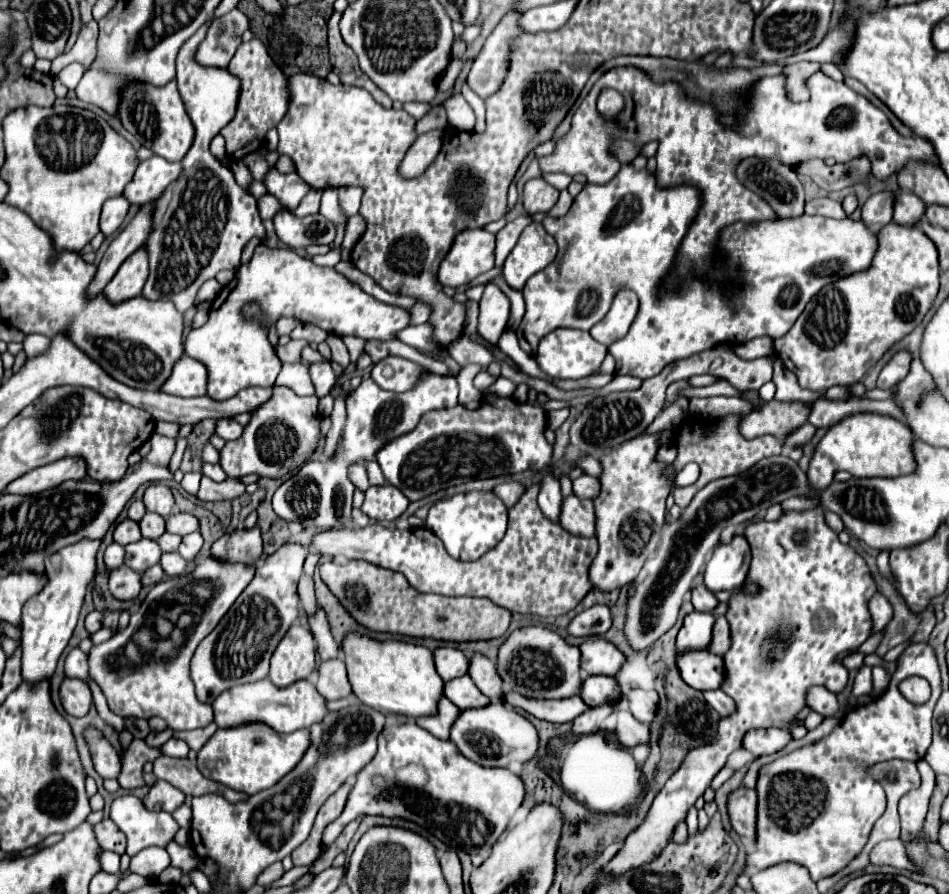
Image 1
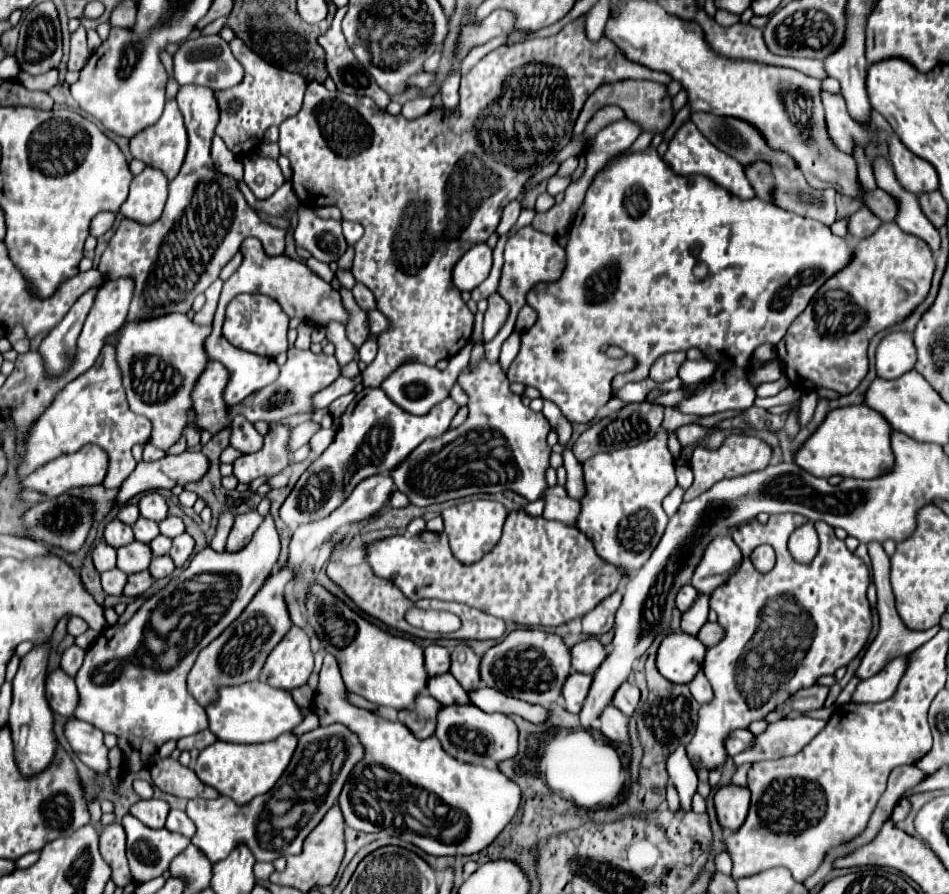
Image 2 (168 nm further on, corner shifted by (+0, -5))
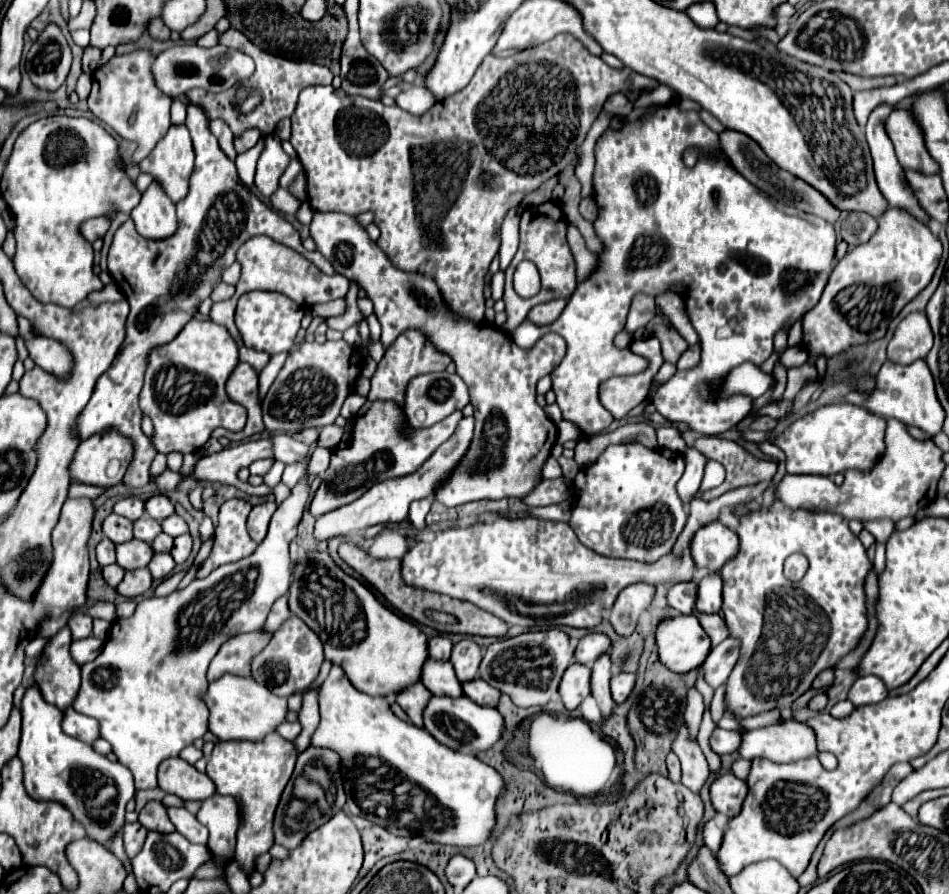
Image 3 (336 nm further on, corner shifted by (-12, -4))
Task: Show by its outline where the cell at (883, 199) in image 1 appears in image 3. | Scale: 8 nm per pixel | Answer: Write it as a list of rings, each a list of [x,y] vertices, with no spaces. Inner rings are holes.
[[[850,212],[848,218],[842,222],[842,238],[850,246],[858,246],[870,240],[870,236],[876,234],[876,228],[878,220],[874,216],[868,216],[866,212]]]

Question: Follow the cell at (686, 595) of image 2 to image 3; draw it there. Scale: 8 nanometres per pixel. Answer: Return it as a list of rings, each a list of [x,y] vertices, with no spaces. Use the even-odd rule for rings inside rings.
[[[690,580],[688,584],[674,584],[668,590],[668,604],[680,614],[692,614],[696,602],[696,588],[698,584],[694,580]]]

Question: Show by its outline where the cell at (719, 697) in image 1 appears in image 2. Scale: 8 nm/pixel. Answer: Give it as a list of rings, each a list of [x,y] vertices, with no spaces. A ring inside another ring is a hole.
[[[702,671],[688,683],[688,687],[690,687],[692,697],[698,703],[704,703],[704,701],[712,699],[712,687],[710,687],[710,683],[708,683],[708,679],[706,679],[706,675]]]

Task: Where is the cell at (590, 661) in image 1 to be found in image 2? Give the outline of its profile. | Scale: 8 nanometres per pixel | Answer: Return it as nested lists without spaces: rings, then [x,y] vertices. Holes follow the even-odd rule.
[[[590,637],[590,639],[584,639],[584,641],[576,643],[570,649],[570,655],[572,655],[572,669],[574,671],[592,675],[598,669],[598,665],[602,665],[608,651],[604,649],[604,645],[598,639]]]

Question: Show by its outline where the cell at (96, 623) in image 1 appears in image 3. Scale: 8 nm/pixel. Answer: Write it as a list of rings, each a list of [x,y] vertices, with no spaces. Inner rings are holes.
[[[72,616],[70,618],[70,630],[72,630],[72,638],[80,640],[80,638],[88,638],[92,634],[92,618],[90,616]]]

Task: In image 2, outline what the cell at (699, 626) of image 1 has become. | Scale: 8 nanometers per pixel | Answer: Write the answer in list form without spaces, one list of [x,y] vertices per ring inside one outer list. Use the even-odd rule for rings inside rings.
[[[698,595],[692,603],[692,609],[688,609],[682,615],[682,629],[686,633],[696,635],[700,631],[700,625],[708,621],[708,595]]]

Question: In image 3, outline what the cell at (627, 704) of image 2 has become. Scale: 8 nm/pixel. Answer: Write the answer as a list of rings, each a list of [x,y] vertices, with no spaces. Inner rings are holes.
[[[620,672],[620,674],[612,676],[610,688],[612,688],[612,698],[614,698],[614,702],[616,702],[616,704],[626,702],[628,696],[632,694],[632,690],[634,690],[634,684],[636,684],[636,676],[634,676],[634,674]]]

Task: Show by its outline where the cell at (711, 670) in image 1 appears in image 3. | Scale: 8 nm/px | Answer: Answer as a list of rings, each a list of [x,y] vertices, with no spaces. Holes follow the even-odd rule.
[[[696,616],[668,618],[658,626],[656,644],[660,662],[676,674],[700,668],[710,654],[710,640]]]

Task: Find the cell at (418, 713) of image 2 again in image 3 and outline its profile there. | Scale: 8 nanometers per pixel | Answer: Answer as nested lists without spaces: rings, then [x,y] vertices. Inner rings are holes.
[[[416,682],[412,684],[410,688],[406,688],[404,692],[400,692],[396,696],[396,702],[400,704],[400,708],[408,714],[410,722],[414,726],[420,726],[424,728],[424,720],[422,720],[422,714],[424,714],[424,704],[428,704],[428,700],[432,698],[432,694],[428,694],[428,690]]]

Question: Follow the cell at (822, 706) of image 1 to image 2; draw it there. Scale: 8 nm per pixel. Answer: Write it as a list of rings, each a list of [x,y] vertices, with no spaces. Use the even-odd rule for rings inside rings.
[[[808,687],[808,689],[800,689],[796,691],[784,705],[778,705],[776,711],[772,711],[768,717],[764,717],[766,723],[772,723],[772,721],[778,721],[782,719],[786,713],[790,711],[798,711],[798,713],[804,713],[804,711],[812,711],[812,709],[820,709],[826,701],[826,695],[828,695],[828,687]]]

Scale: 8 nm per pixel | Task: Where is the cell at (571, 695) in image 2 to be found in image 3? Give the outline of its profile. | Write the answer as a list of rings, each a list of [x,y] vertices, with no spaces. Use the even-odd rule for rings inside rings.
[[[570,664],[560,682],[560,696],[568,712],[576,710],[580,702],[590,696],[590,668],[584,664]]]

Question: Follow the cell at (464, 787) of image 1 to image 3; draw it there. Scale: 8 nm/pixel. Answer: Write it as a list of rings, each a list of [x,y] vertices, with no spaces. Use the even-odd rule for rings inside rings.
[[[338,664],[332,666],[320,690],[320,724],[310,744],[332,748],[340,754],[348,796],[348,812],[354,816],[368,818],[396,836],[416,834],[428,842],[458,848],[482,846],[494,832],[496,804],[500,792],[504,792],[504,778],[488,764],[480,762],[476,756],[452,752],[448,750],[448,746],[436,742],[426,730],[396,718],[390,712],[388,698],[374,698],[358,692]]]

